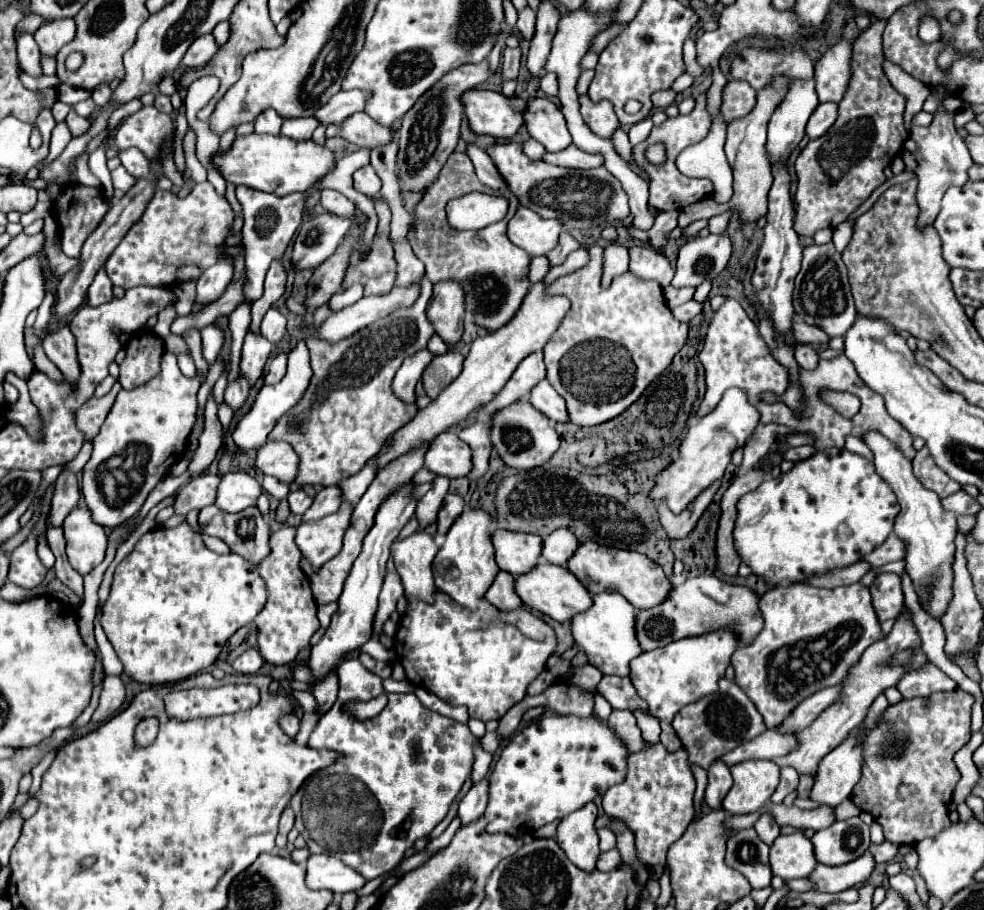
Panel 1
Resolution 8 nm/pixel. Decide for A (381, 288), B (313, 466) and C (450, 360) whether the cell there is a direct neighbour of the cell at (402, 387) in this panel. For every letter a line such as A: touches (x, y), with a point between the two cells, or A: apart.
A: apart
B: touches (394, 377)
C: touches (426, 367)

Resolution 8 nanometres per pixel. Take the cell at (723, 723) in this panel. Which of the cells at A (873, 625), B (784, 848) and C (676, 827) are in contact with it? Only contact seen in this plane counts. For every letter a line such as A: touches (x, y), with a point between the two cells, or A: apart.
A: touches (752, 702)
B: apart
C: touches (687, 754)

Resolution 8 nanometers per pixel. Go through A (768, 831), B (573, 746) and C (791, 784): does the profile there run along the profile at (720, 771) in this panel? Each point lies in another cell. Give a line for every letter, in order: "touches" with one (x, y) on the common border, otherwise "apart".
A: apart
B: apart
C: apart

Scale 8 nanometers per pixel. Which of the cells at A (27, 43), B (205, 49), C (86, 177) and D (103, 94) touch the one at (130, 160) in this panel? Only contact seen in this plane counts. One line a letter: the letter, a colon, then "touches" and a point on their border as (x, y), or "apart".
A: apart
B: apart
C: apart
D: apart

